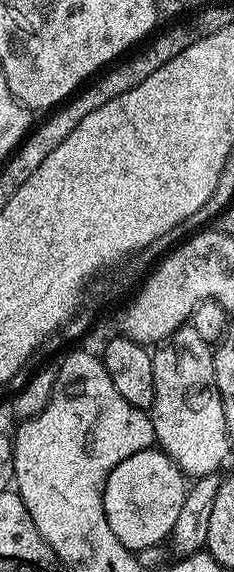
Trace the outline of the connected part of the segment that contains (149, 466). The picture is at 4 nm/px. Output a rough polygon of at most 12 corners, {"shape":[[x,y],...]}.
{"shape":[[166,452],[123,458],[105,483],[115,538],[168,541],[187,477]]}

